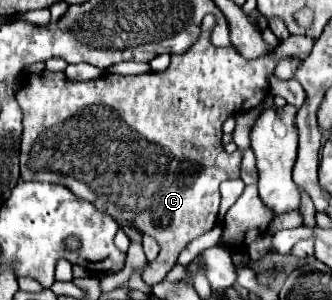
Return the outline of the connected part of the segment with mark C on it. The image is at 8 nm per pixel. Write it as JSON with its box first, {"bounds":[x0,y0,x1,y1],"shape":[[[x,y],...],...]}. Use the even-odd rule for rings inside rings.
{"bounds":[16,16,314,284],"shape":[[[206,16],[202,20],[202,30],[200,30],[200,36],[198,40],[188,48],[188,50],[214,50],[214,68],[210,66],[210,98],[206,94],[202,94],[200,90],[196,90],[194,86],[184,86],[184,84],[178,84],[176,80],[172,80],[170,76],[162,74],[162,72],[148,72],[148,74],[138,74],[138,76],[112,76],[112,74],[106,74],[106,76],[100,76],[96,80],[88,80],[88,82],[68,82],[64,78],[62,72],[58,74],[52,74],[52,72],[42,72],[42,74],[30,74],[28,76],[28,82],[24,88],[18,90],[16,98],[18,98],[18,104],[24,112],[24,120],[22,120],[22,126],[24,126],[24,140],[20,142],[20,178],[22,180],[42,180],[42,182],[52,182],[52,184],[62,184],[66,188],[70,188],[78,198],[84,198],[84,200],[90,200],[100,212],[112,216],[116,220],[116,224],[120,228],[136,228],[140,230],[142,234],[148,234],[152,236],[158,244],[160,244],[160,254],[154,262],[148,264],[148,274],[142,276],[142,280],[146,284],[156,284],[160,282],[168,272],[170,268],[176,264],[176,258],[178,254],[186,248],[186,244],[190,240],[194,240],[196,236],[202,236],[206,234],[208,230],[212,230],[216,226],[216,216],[218,216],[218,206],[220,206],[220,192],[218,192],[218,186],[220,182],[224,180],[230,180],[230,178],[238,178],[238,172],[240,172],[240,152],[234,152],[234,154],[226,154],[224,148],[222,148],[222,124],[228,116],[232,116],[234,112],[238,112],[242,106],[244,106],[244,100],[246,96],[250,96],[250,102],[254,100],[254,104],[258,106],[266,94],[268,94],[268,88],[270,88],[270,76],[274,74],[274,68],[278,66],[278,62],[282,58],[296,58],[300,62],[304,62],[306,54],[310,54],[312,46],[314,46],[314,40],[308,38],[308,36],[288,36],[286,40],[280,42],[280,46],[276,50],[272,50],[270,54],[266,56],[260,56],[256,60],[244,60],[232,46],[228,48],[216,48],[212,42],[210,42],[210,32],[214,28],[214,16]]]}

